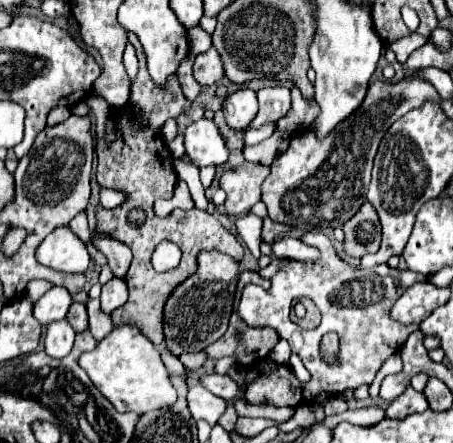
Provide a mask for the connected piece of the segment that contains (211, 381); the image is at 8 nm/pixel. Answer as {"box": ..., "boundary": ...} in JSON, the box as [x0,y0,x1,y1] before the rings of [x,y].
{"box":[200,373,238,399],"boundary":[[[218,373],[204,375],[200,381],[208,391],[212,391],[222,399],[234,399],[238,395],[238,385],[228,375],[218,375]]]}

